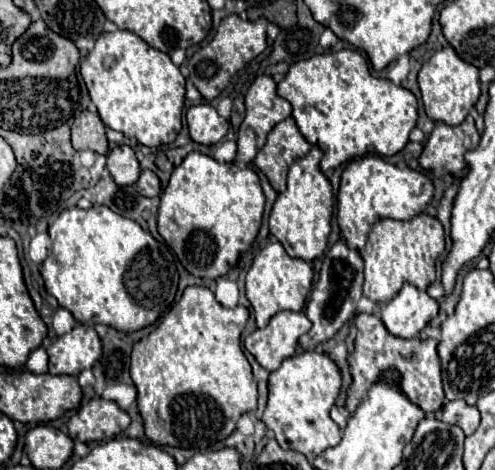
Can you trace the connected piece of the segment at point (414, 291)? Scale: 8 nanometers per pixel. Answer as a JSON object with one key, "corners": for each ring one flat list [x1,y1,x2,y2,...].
{"corners":[[404,284,402,290,382,306,382,322,390,334,400,338,416,338,438,316,438,302,426,290]]}

